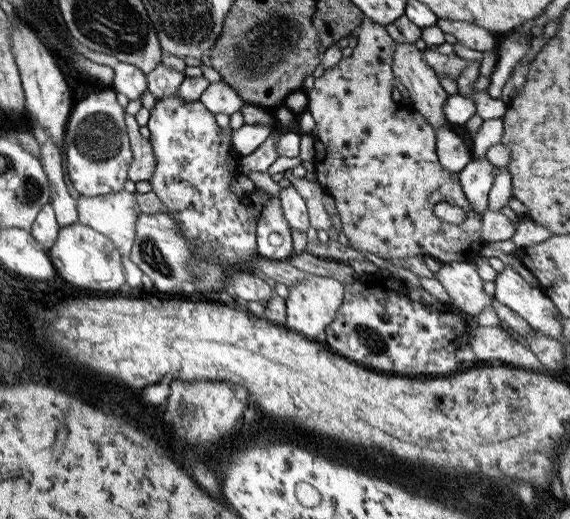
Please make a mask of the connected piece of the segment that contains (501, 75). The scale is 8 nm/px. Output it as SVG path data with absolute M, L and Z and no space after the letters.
M510 34L505 40L497 41L498 63L489 76L491 83L487 92L491 98L499 99L501 89L512 74L512 68L528 53L533 37Z

